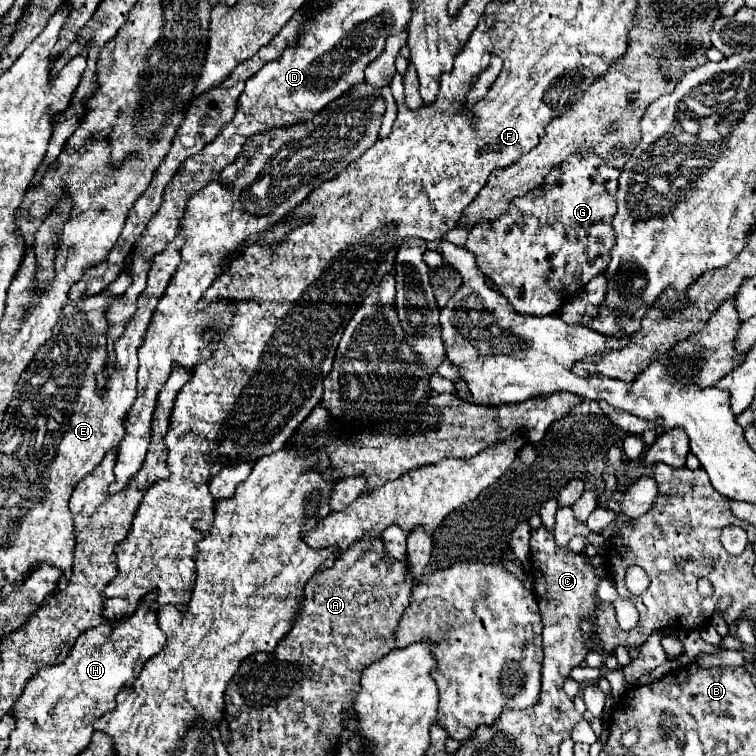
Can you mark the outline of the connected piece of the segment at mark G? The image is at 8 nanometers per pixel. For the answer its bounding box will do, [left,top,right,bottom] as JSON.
[466,152,620,316]

